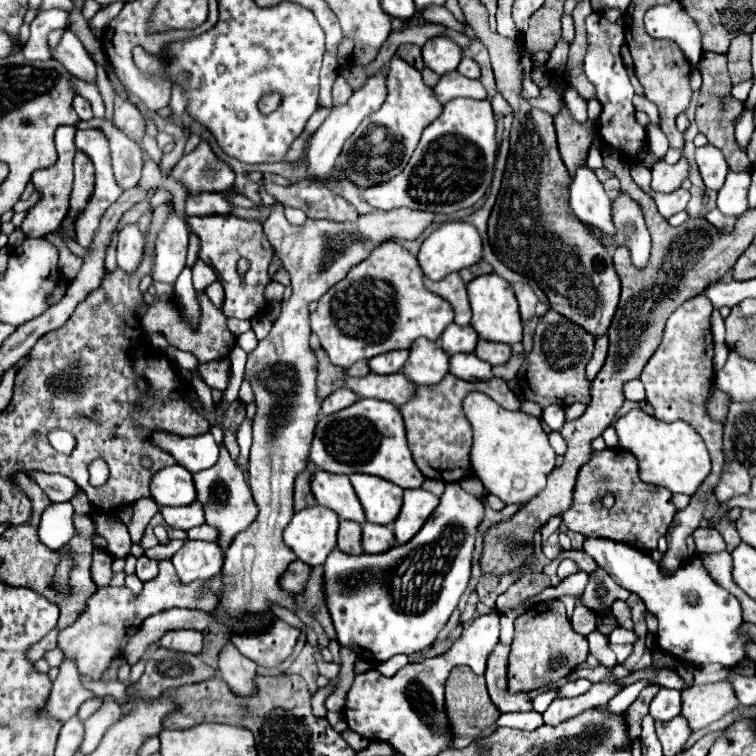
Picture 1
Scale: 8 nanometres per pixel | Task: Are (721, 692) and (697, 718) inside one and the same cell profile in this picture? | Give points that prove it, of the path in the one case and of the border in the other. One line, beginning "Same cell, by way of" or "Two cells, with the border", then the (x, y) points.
Same cell, by way of (706, 703)

